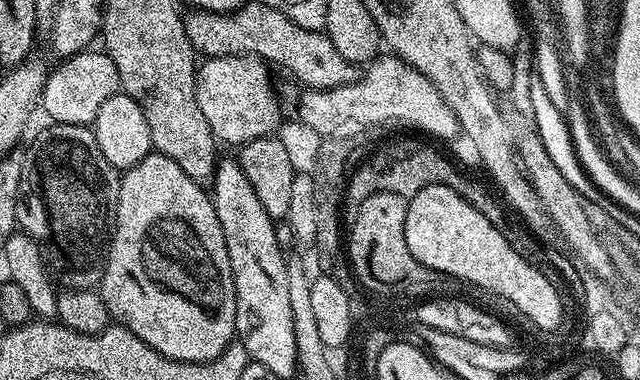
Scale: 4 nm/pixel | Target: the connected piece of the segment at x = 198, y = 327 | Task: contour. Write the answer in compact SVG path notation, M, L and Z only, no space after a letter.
M152 154L137 162L137 166L128 168L122 173L119 181L115 232L111 235L111 249L107 255L107 265L101 281L101 295L116 325L128 328L146 347L157 350L170 360L194 364L216 360L236 339L237 298L233 286L233 266L229 266L229 250L225 250L225 234L221 234L221 222L217 218L215 203L211 201L208 189L193 182L193 178L189 178L189 174L185 174L185 170L181 170L181 166L173 162L173 158Z

